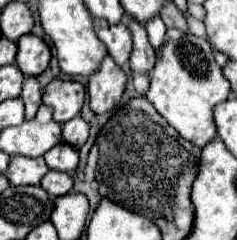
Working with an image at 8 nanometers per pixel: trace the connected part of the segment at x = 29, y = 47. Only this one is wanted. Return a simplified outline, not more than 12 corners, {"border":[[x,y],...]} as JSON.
{"border":[[34,33],[20,37],[16,67],[38,77],[50,63],[50,47]]}

